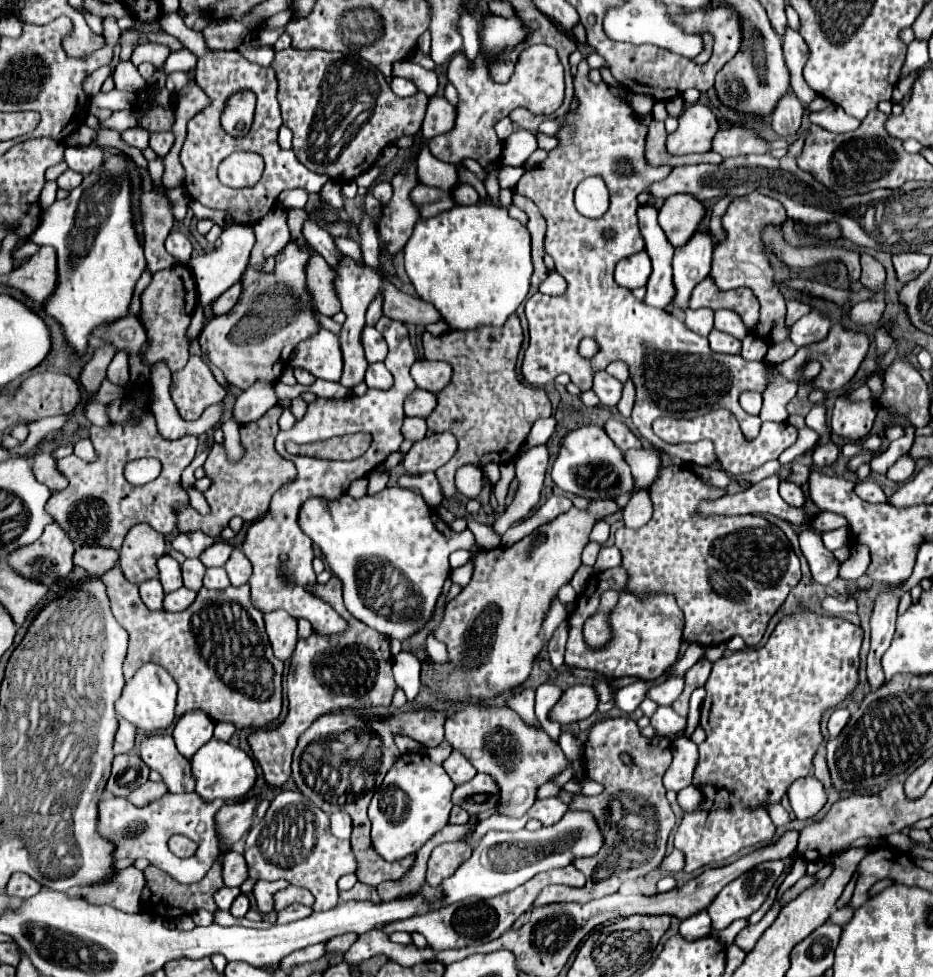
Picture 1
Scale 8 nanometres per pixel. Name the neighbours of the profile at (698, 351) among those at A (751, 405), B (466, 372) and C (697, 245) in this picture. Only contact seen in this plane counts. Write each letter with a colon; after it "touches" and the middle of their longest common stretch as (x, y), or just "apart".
A: touches (743, 407)
B: touches (529, 383)
C: touches (671, 313)

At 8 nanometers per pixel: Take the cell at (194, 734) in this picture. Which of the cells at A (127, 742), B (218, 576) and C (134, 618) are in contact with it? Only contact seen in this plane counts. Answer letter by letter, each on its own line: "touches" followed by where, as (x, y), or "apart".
A: apart
B: apart
C: touches (200, 711)

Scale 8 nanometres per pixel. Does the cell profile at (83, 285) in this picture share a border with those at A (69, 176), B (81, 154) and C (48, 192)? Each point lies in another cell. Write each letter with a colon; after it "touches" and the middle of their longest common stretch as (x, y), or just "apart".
A: touches (77, 186)
B: touches (98, 166)
C: touches (51, 205)

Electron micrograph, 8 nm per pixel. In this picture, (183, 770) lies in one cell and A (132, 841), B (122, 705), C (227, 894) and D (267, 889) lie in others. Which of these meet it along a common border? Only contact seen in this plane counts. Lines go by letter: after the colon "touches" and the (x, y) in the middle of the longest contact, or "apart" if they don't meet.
A: touches (181, 793)
B: touches (152, 733)
C: apart
D: apart

